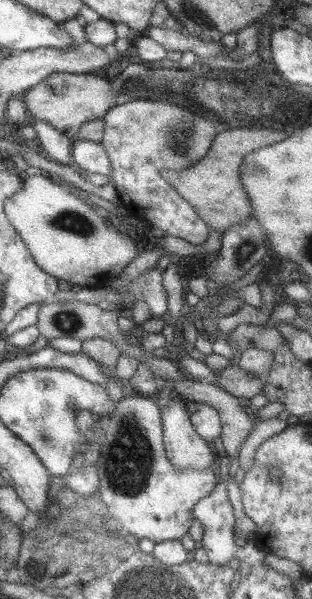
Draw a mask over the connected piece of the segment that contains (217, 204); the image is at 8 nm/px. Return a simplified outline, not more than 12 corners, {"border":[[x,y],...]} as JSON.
{"border":[[236,125],[202,159],[160,177],[224,234],[252,206],[238,174],[249,151],[288,135]]}

